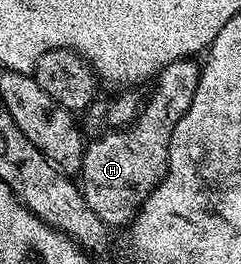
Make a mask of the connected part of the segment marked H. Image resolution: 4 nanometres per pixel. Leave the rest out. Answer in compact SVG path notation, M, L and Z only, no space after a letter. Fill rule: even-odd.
M195 59L169 63L159 72L154 82L155 90L148 101L146 98L138 121L130 128L120 127L102 134L84 148L81 170L83 198L96 213L97 219L104 221L108 227L130 226L145 199L149 199L151 192L163 181L173 127L177 127L181 115L185 115L193 103L200 68L200 62Z

